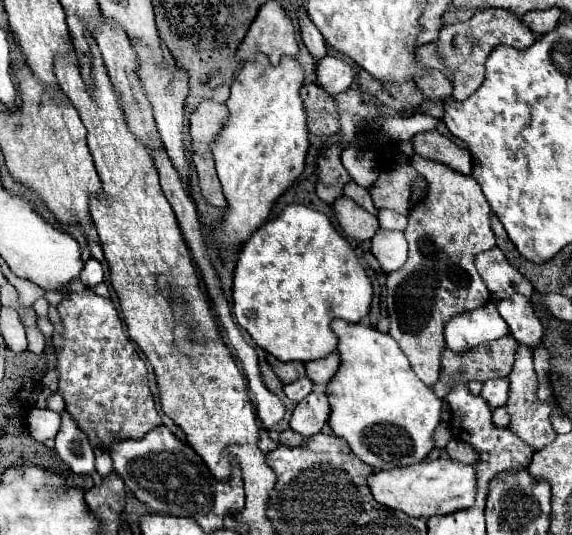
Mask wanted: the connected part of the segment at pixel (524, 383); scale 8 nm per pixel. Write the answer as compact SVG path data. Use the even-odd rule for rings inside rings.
M520 344L518 354L516 354L516 362L514 362L514 368L512 368L508 380L510 380L510 396L508 396L508 402L506 402L506 410L510 414L510 426L508 428L514 434L518 434L518 438L528 442L528 446L532 446L534 452L538 452L556 438L556 432L550 424L550 416L554 412L552 404L536 402L538 380L536 380L536 372L534 372L534 366L532 366L532 348L530 346Z

